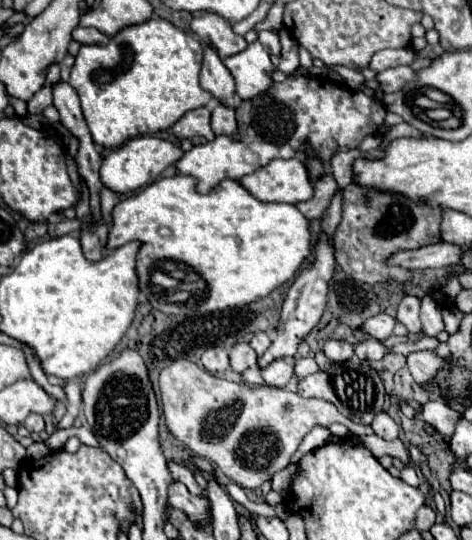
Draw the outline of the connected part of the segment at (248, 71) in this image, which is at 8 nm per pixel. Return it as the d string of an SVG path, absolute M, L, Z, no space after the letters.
M259 41L251 43L245 51L223 59L223 63L235 77L235 93L241 99L253 99L253 95L259 95L269 83L273 83L271 75L275 67Z

